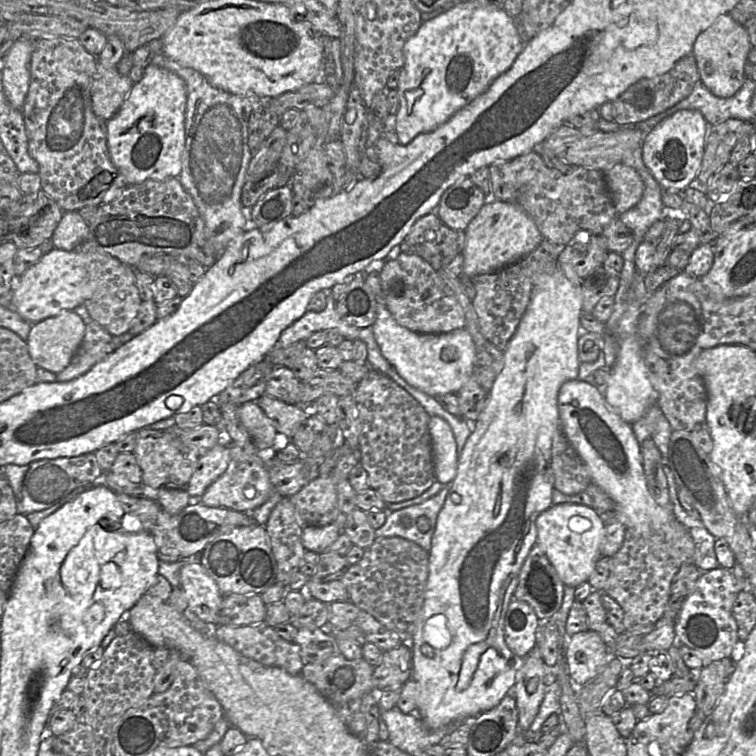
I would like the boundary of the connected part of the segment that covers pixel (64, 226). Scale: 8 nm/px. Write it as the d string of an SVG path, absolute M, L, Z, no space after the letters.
M78 211L64 212L52 235L55 248L71 251L89 238L89 226Z

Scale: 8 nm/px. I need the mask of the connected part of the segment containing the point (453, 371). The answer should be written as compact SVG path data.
M380 265L369 269L364 281L376 296L377 318L372 330L382 355L407 383L422 392L433 397L456 394L473 377L476 353L471 335L465 328L448 333L421 334L398 324L384 303L379 269Z

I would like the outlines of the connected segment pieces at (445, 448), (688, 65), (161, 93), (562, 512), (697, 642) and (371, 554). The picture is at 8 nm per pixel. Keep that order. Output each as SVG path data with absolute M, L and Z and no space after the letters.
M431 416L429 432L432 440L436 481L449 485L457 475L457 444L450 425L441 417Z
M692 54L687 55L676 62L668 72L654 78L641 79L616 98L613 101L614 121L620 126L633 126L662 113L685 99L699 81L695 57Z
M150 64L144 69L143 78L133 84L131 91L118 112L107 121L107 146L115 167L127 180L128 185L146 180L168 180L177 177L182 169L182 154L185 148L185 116L187 86L177 74Z
M553 504L536 519L537 545L543 550L565 586L573 588L588 581L601 557L606 520L594 508L576 504Z
M718 567L703 572L692 592L682 601L675 621L677 644L695 650L707 663L730 658L739 640L737 624L732 615L732 608L739 592L740 585L730 569Z
M394 536L376 538L362 559L347 567L340 580L353 604L396 632L401 642L409 646L423 608L428 575L429 552L415 542Z

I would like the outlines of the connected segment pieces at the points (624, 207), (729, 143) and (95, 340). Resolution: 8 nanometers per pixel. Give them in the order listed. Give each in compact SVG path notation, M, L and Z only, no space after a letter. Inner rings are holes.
M623 162L604 171L607 188L617 215L633 208L642 198L644 183L638 172Z
M728 119L717 125L707 124L707 136L706 136L706 143L705 143L705 148L704 148L702 164L701 164L701 167L700 167L696 177L689 184L689 187L696 189L698 191L701 191L703 193L706 193L710 177L714 173L716 173L719 169L721 169L722 166L724 166L726 163L729 163L730 155L731 155L731 152L732 152L734 146L736 145L738 140L741 138L741 136L743 134L745 134L746 122L751 122L751 121L744 121L741 119Z
M94 320L88 323L80 347L70 364L57 374L56 382L67 382L85 374L111 354L114 351L112 337Z

